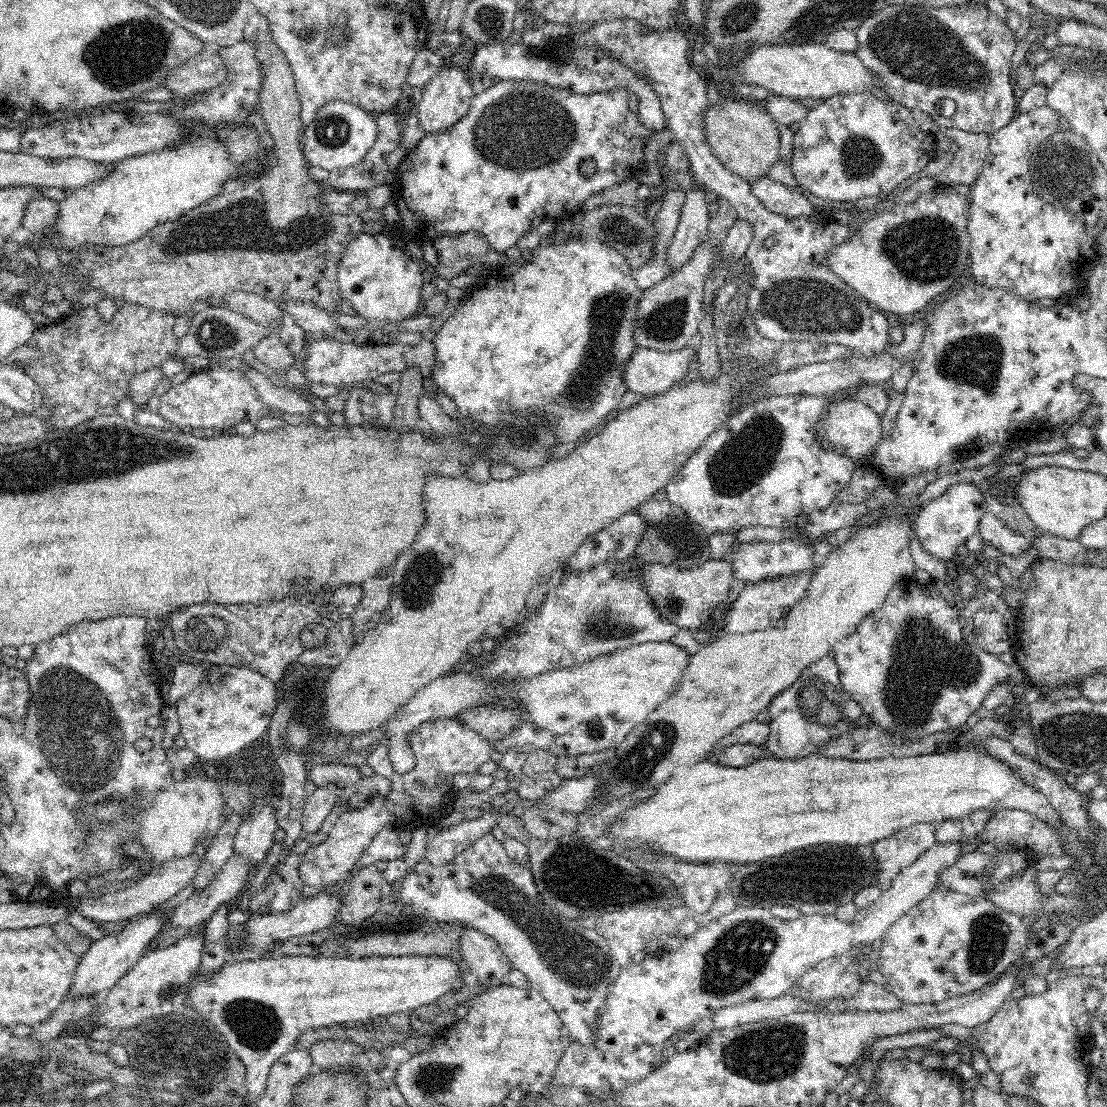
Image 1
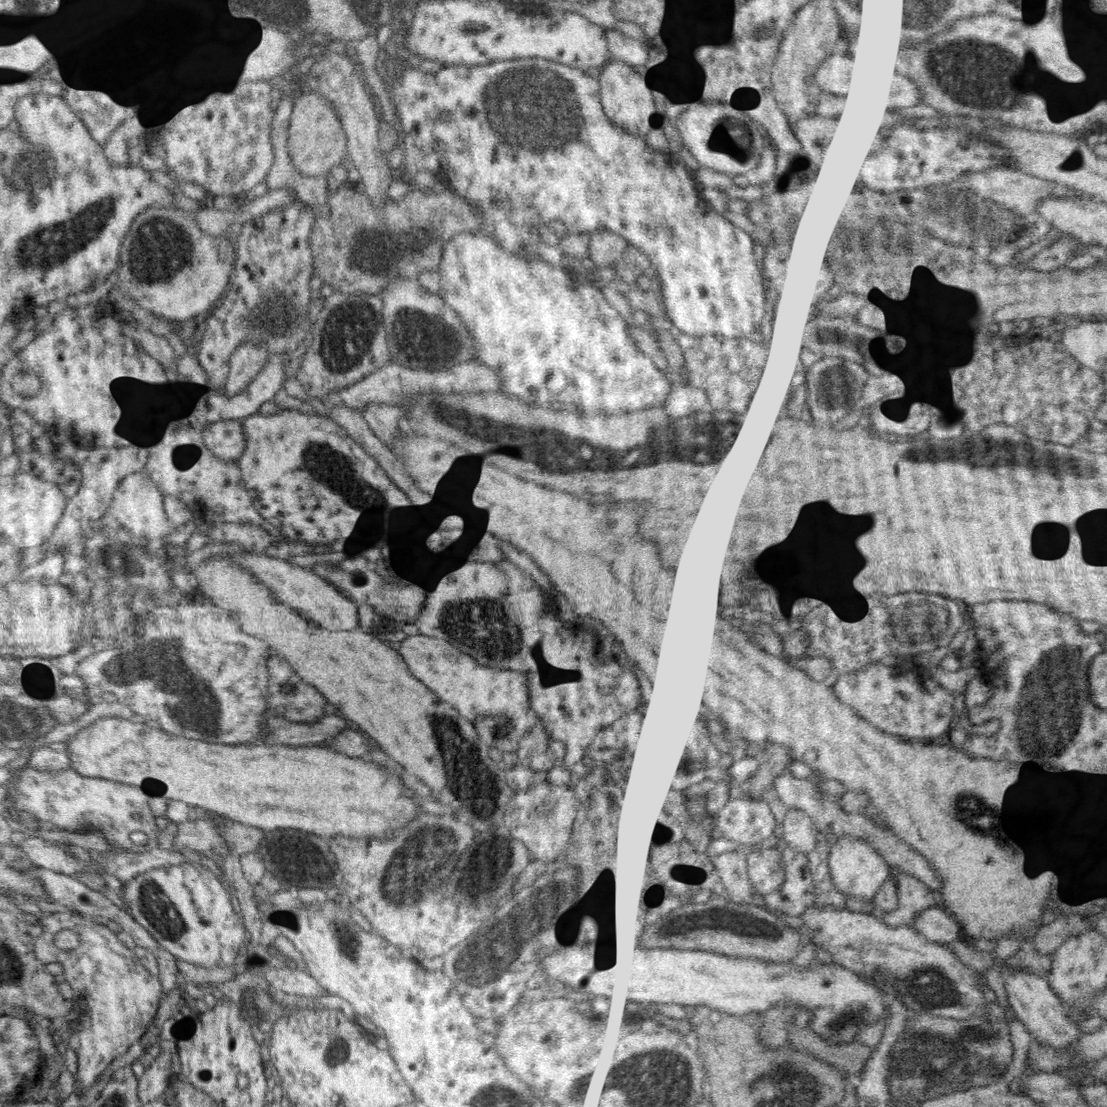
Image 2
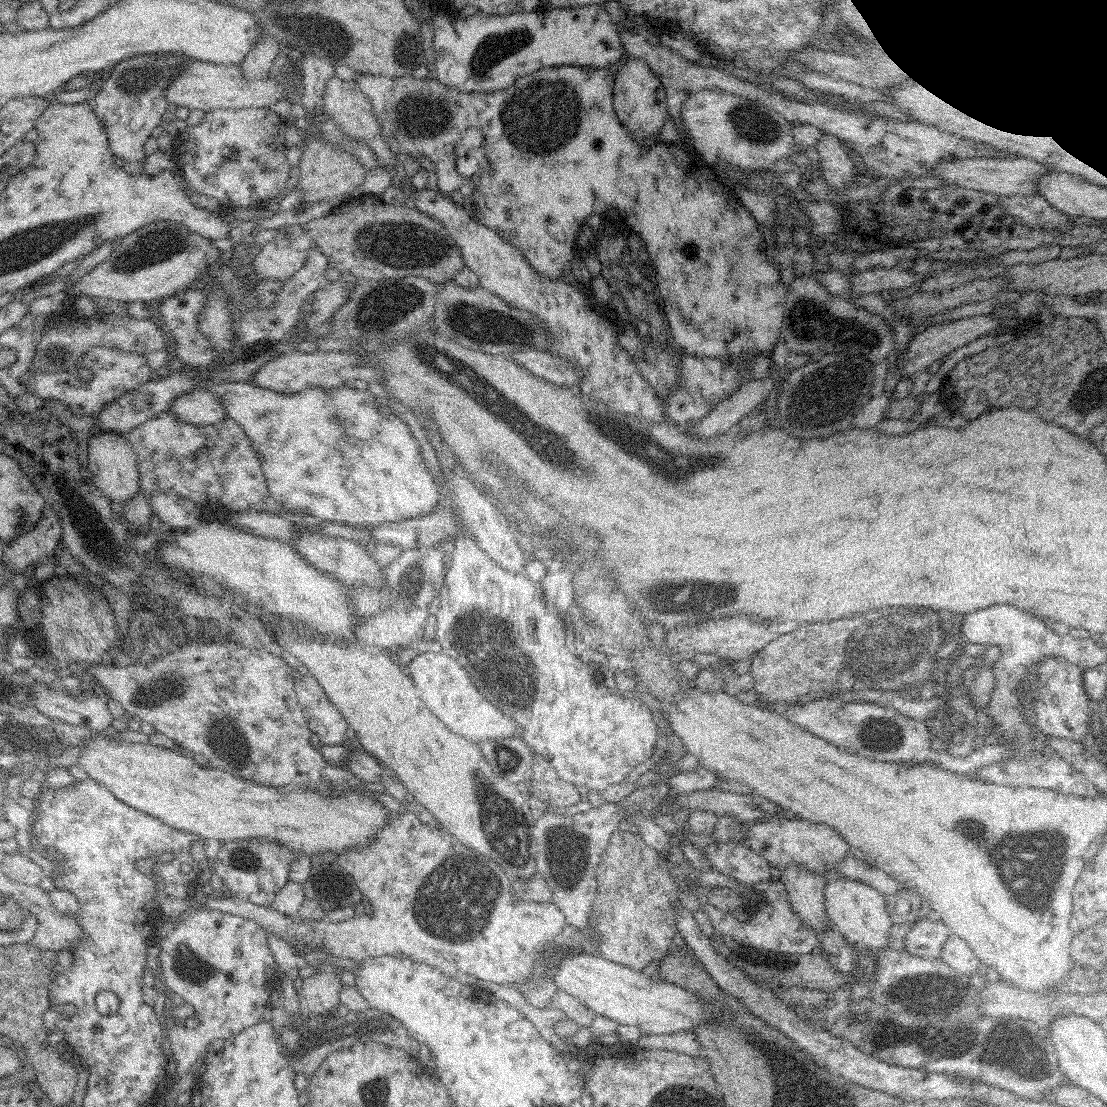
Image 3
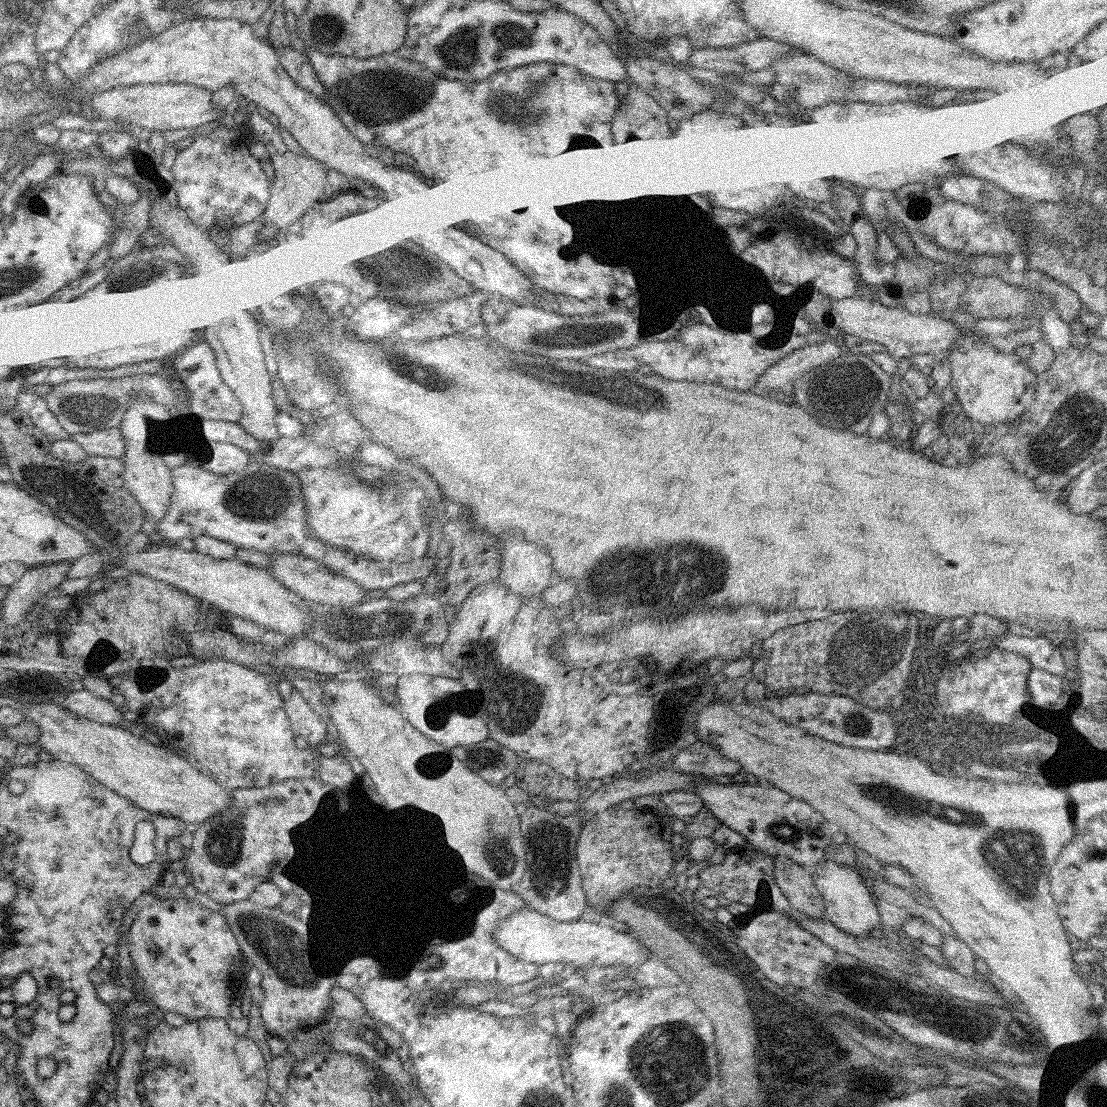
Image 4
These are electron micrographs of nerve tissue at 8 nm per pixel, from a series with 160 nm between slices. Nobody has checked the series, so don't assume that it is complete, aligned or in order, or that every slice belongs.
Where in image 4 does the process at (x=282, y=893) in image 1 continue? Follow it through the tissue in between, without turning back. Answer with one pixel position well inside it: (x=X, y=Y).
(x=746, y=880)

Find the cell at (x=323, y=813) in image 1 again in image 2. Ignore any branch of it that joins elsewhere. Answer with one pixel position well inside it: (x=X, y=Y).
(x=799, y=831)

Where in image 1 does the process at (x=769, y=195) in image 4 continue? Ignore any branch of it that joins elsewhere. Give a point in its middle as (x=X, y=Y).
(x=341, y=133)

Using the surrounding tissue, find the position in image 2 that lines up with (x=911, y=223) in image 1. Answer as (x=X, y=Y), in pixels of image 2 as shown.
(x=178, y=216)

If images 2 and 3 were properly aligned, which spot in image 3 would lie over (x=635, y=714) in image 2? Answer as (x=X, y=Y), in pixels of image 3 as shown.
(x=647, y=754)

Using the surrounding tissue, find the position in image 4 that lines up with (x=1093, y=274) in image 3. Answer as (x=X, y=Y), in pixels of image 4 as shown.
(x=1069, y=286)

